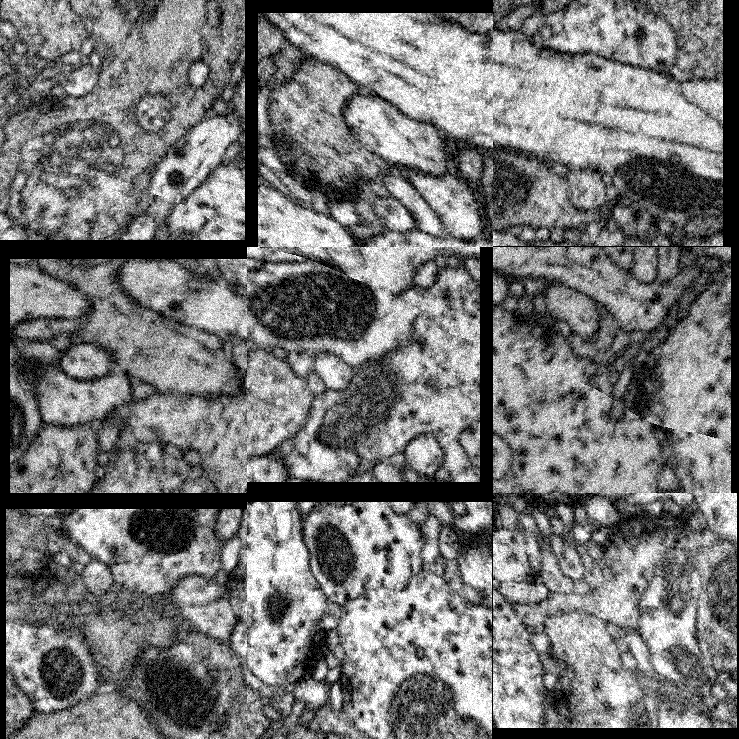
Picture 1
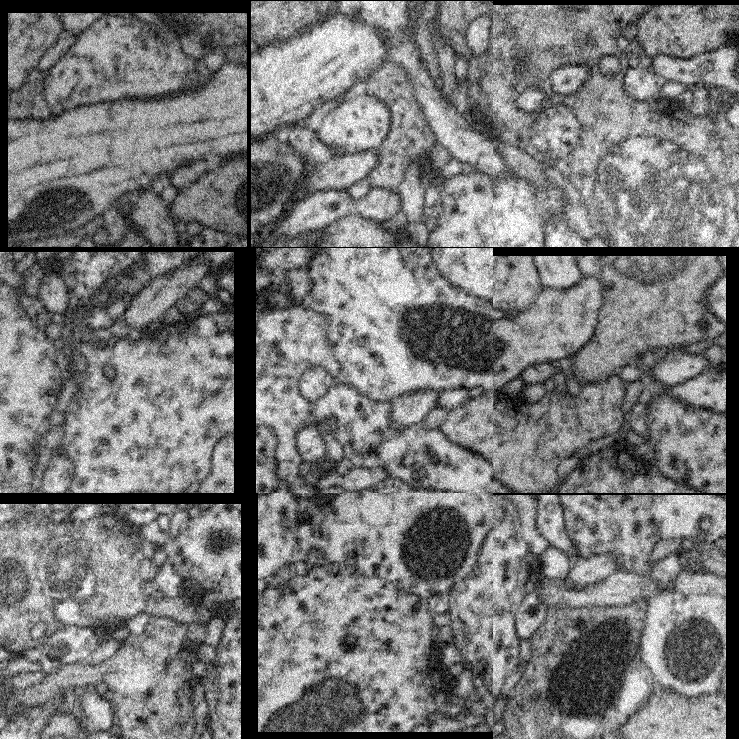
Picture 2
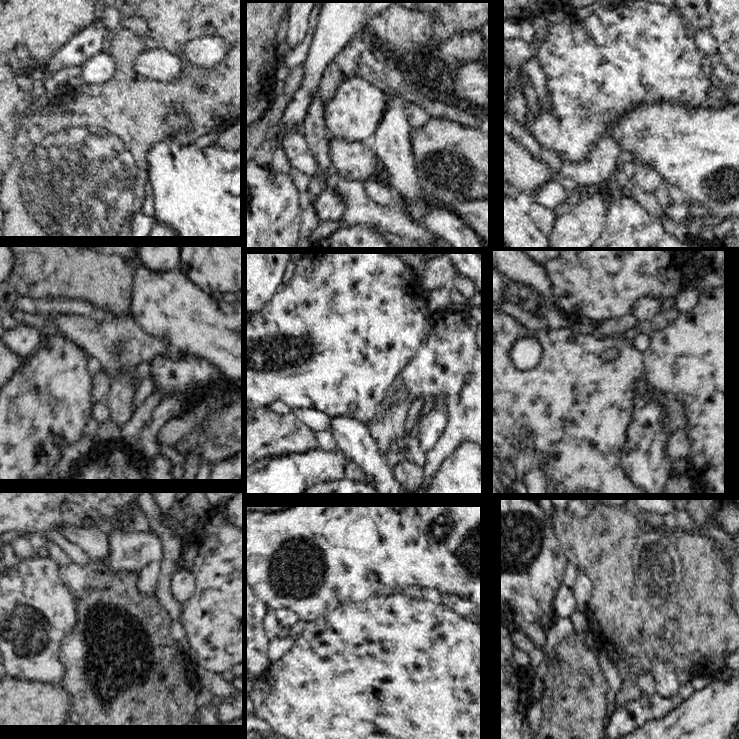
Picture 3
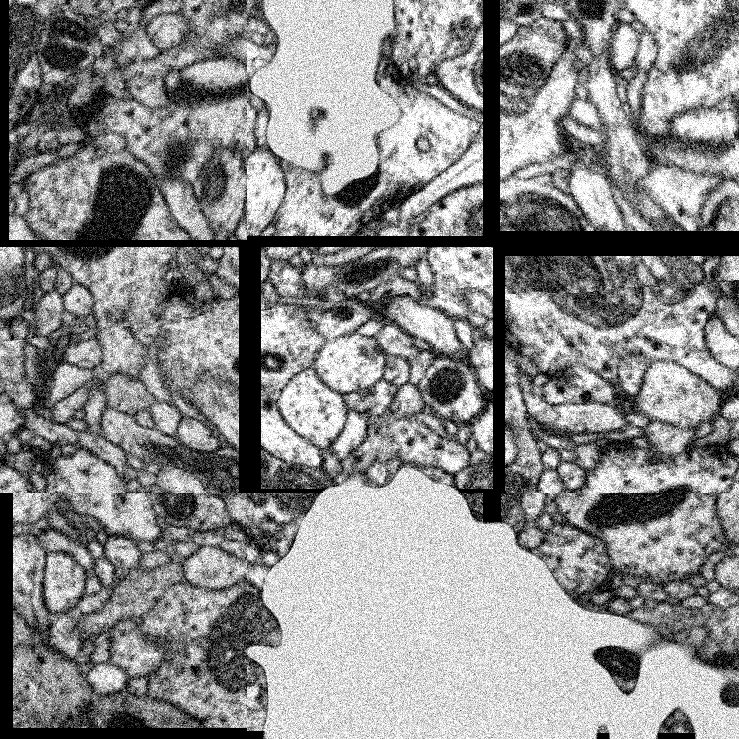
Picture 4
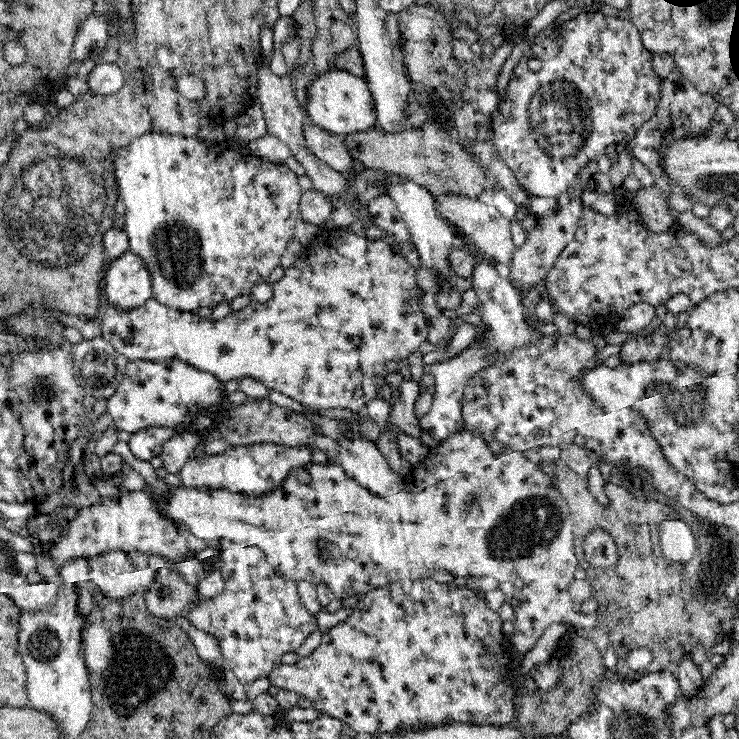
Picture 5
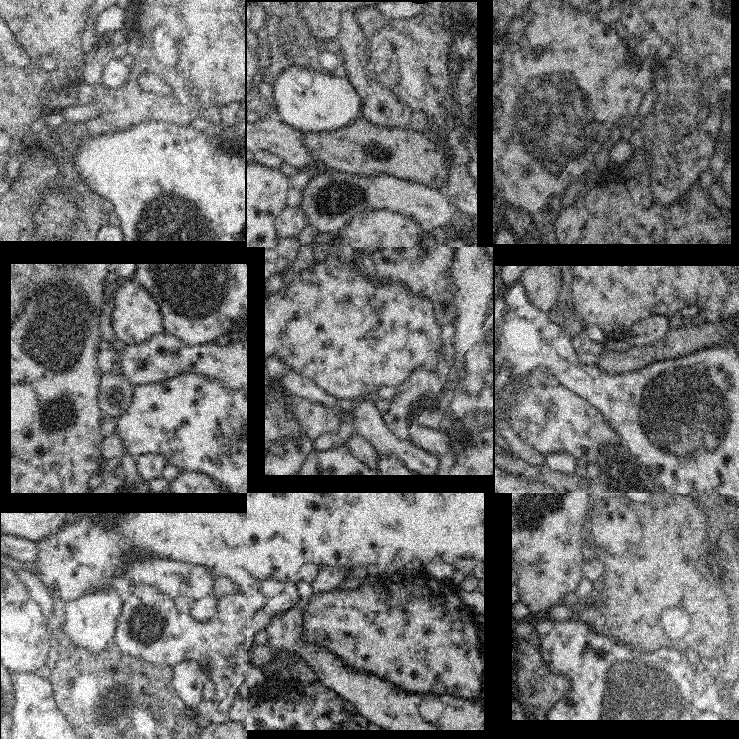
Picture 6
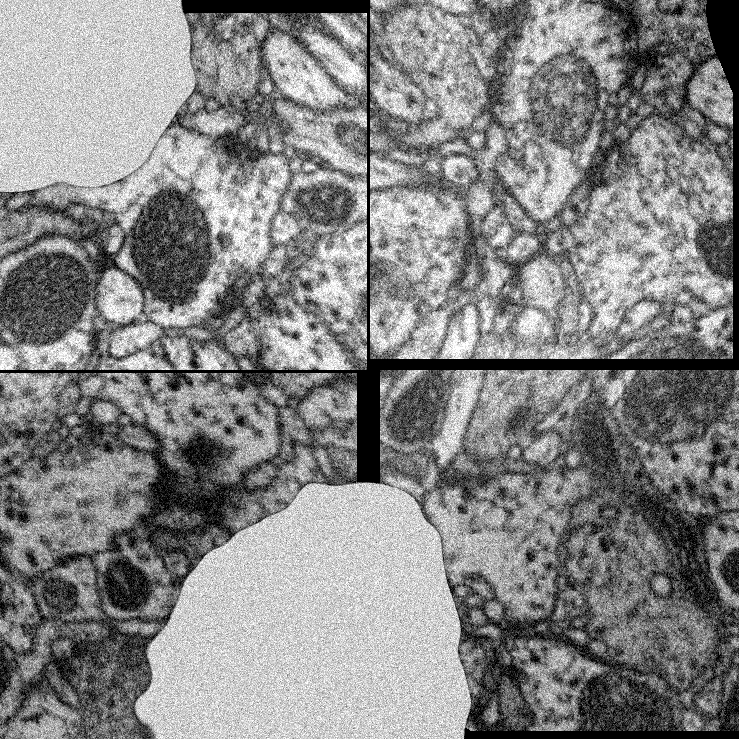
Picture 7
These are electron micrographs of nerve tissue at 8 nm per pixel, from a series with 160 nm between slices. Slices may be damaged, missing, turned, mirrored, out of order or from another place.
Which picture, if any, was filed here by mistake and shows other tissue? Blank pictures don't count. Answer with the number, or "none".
4

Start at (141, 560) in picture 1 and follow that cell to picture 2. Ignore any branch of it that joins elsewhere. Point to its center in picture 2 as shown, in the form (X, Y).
(612, 500)

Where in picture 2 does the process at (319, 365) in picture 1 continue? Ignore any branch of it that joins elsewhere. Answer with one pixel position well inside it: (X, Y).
(406, 410)

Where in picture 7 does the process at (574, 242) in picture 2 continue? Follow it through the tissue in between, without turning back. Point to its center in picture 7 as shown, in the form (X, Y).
(119, 297)

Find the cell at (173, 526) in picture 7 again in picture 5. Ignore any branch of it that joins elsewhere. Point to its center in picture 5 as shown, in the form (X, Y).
(169, 393)

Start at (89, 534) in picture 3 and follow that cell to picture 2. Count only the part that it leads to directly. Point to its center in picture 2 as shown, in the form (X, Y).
(584, 572)

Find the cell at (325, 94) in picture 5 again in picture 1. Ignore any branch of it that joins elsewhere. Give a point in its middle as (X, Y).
(391, 135)

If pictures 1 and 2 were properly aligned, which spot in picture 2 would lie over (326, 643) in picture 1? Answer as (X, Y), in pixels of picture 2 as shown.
(448, 635)

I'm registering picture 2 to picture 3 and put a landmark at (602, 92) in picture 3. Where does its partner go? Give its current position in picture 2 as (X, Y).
(156, 115)

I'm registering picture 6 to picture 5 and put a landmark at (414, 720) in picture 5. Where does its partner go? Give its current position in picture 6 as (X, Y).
(398, 704)

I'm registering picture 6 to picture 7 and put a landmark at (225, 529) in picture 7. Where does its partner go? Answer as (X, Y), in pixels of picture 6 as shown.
(235, 567)

